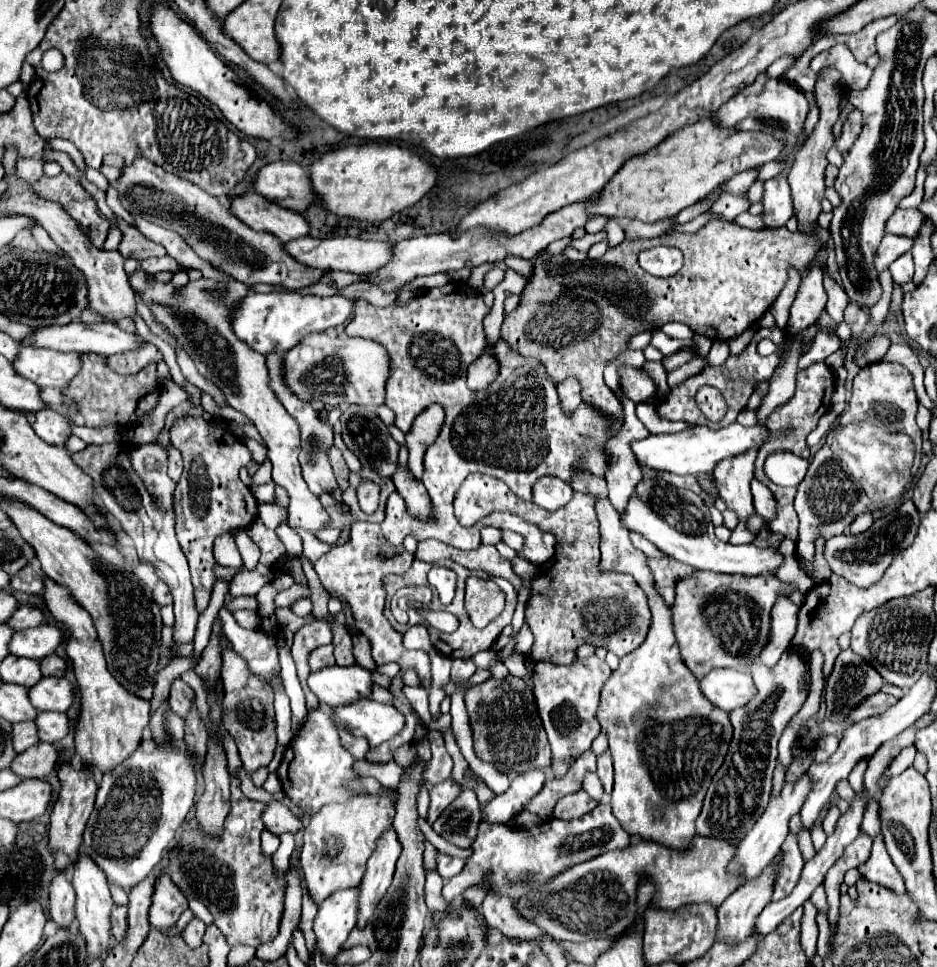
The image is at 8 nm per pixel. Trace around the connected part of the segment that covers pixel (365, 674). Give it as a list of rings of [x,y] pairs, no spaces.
[[[362,665],[350,667],[324,667],[316,673],[310,673],[308,687],[320,699],[320,705],[342,707],[352,705],[358,699],[372,697],[372,673]]]

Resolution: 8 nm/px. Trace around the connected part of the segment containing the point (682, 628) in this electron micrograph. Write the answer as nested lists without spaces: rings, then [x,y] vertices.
[[[694,571],[676,581],[676,601],[672,605],[674,635],[684,665],[700,681],[718,667],[746,667],[760,657],[770,639],[770,611],[778,595],[790,595],[794,585],[778,577],[744,577]]]

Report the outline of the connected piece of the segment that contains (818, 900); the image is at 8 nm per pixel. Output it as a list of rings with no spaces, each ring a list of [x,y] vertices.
[[[820,885],[820,889],[816,889],[810,897],[810,901],[814,903],[814,907],[818,909],[818,913],[828,913],[828,901],[826,901],[826,893],[824,893],[824,885]]]

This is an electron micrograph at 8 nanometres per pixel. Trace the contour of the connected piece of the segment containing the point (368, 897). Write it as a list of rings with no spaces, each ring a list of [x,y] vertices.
[[[390,827],[388,831],[382,833],[382,837],[378,839],[378,847],[372,853],[372,857],[368,859],[368,869],[364,873],[362,879],[362,887],[360,887],[360,917],[358,917],[358,927],[364,927],[366,921],[372,917],[380,897],[386,893],[388,885],[392,883],[392,875],[394,875],[394,865],[400,857],[400,841],[398,835],[394,831],[394,827]]]

